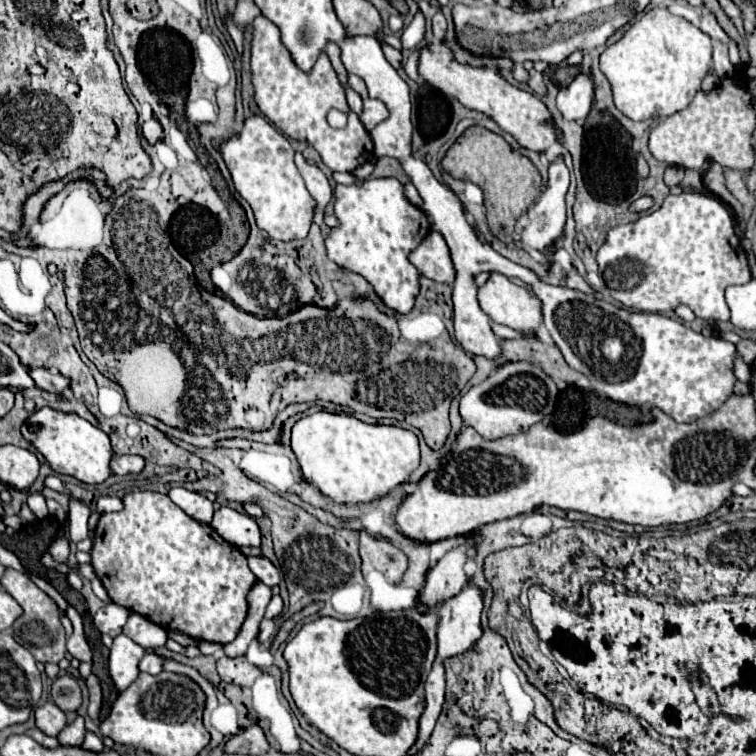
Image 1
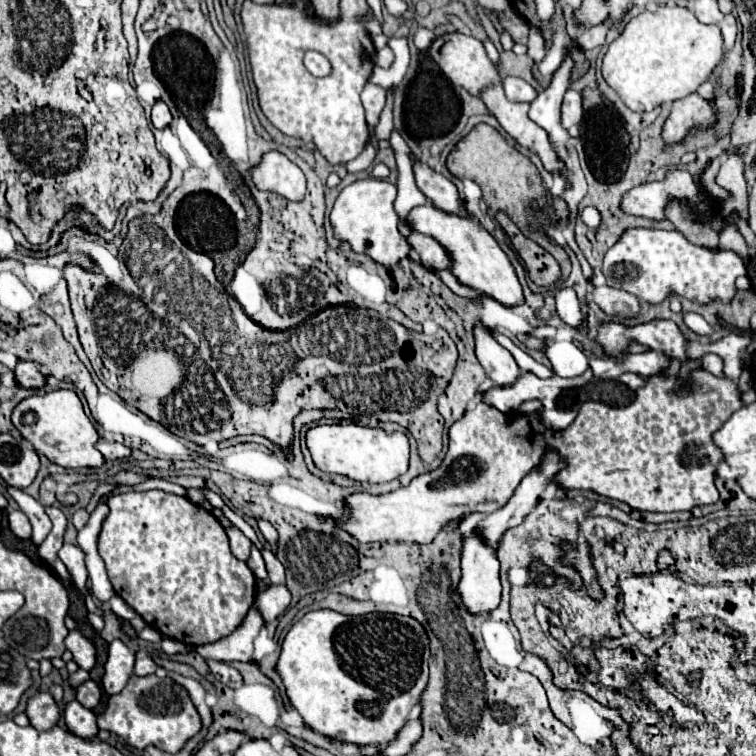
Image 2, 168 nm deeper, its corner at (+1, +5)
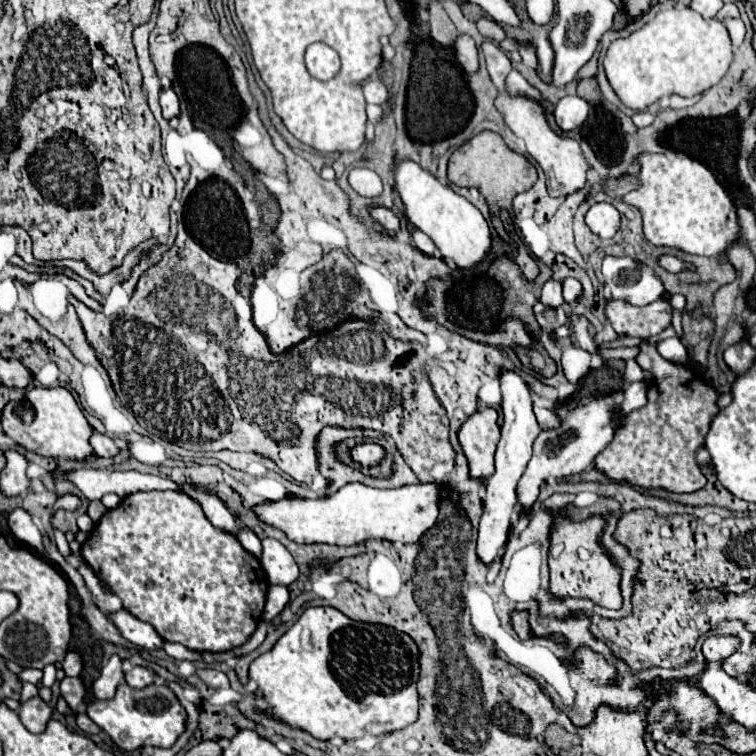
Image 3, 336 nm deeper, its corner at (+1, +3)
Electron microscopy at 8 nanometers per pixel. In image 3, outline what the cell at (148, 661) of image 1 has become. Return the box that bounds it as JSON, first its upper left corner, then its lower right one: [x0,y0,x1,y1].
[124,666,154,688]

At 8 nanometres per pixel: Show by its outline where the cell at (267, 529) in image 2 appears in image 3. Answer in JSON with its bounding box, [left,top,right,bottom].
[260,538,298,586]

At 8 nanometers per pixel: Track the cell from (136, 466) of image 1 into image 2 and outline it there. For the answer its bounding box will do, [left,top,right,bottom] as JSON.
[96,440,130,462]

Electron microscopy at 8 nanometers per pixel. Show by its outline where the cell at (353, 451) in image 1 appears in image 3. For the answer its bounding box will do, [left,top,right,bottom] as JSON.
[352,444,384,466]

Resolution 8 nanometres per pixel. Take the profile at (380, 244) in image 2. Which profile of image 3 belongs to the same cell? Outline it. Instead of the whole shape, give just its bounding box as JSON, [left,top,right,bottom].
[372,208,398,232]

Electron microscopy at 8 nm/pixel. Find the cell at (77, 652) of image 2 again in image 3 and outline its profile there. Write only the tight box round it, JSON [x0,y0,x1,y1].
[62,652,82,676]

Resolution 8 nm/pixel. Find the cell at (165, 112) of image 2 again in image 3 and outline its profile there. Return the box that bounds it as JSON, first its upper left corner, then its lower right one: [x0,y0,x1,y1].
[159,87,179,120]

